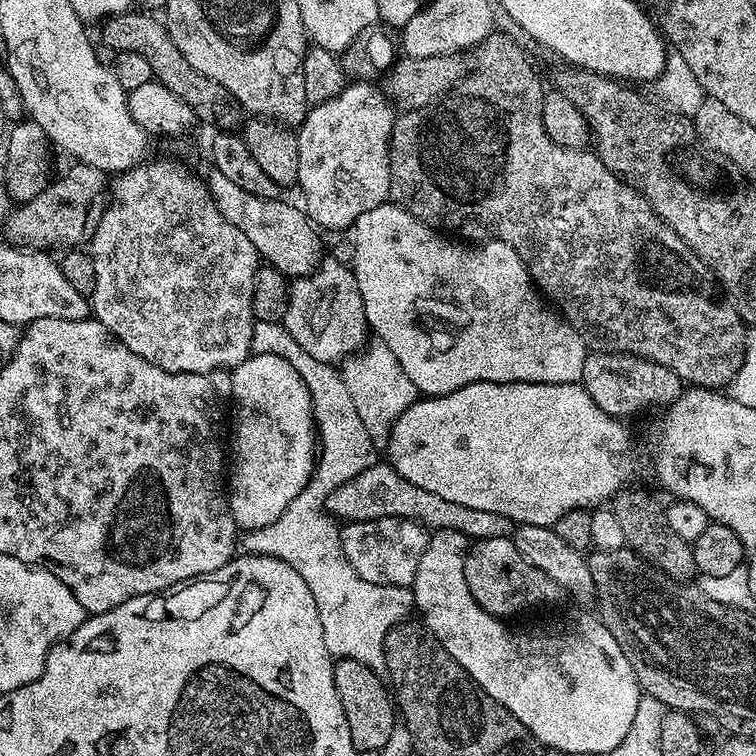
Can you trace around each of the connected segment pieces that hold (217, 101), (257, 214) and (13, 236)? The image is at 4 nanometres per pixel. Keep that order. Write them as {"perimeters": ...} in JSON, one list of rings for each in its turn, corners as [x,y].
{"perimeters":[[[[129,10],[117,16],[107,17],[99,25],[99,28],[101,27],[99,39],[106,47],[112,48],[115,53],[142,54],[142,58],[146,58],[146,62],[150,62],[150,70],[154,79],[162,86],[166,86],[166,90],[170,90],[170,94],[182,98],[182,102],[186,102],[186,106],[190,106],[193,117],[199,123],[201,120],[204,124],[213,124],[216,130],[239,129],[242,124],[242,109],[236,99],[225,88],[218,86],[218,82],[214,82],[214,78],[206,78],[206,74],[194,70],[194,66],[190,66],[190,62],[186,62],[186,58],[182,58],[182,50],[178,50],[178,46],[174,46],[167,28],[157,17],[155,20],[152,16],[155,15],[144,10]]],[[[215,170],[209,172],[209,176],[206,176],[208,192],[218,206],[222,218],[226,218],[230,226],[238,226],[238,230],[242,230],[242,234],[246,234],[246,238],[254,242],[254,250],[265,265],[277,268],[282,275],[289,278],[307,276],[316,269],[322,259],[321,233],[317,225],[297,205],[296,209],[294,205],[287,204],[284,198],[271,200],[246,194],[246,190],[242,190],[242,186],[234,186],[234,182],[226,178],[226,174]]],[[[79,162],[71,165],[65,176],[53,179],[38,194],[38,198],[30,198],[30,202],[13,207],[8,219],[3,221],[3,239],[9,245],[21,250],[52,250],[50,248],[71,249],[85,243],[90,238],[100,221],[100,215],[106,207],[106,173],[89,164]]]]}

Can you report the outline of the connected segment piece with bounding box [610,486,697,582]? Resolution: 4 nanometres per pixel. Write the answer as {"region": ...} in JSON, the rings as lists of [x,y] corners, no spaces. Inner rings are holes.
{"region":[[[628,486],[617,492],[610,501],[614,518],[618,518],[621,526],[625,545],[638,553],[647,564],[662,570],[662,574],[681,582],[691,581],[697,575],[691,543],[678,538],[678,534],[670,530],[670,522],[666,522],[666,508],[663,503],[660,505],[650,493],[632,487]]]}

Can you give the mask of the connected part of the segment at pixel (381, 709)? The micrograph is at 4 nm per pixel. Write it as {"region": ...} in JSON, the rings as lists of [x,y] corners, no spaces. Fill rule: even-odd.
{"region":[[[357,660],[335,661],[332,669],[334,686],[338,690],[338,698],[342,702],[342,710],[346,714],[346,722],[350,726],[350,738],[354,746],[362,754],[378,754],[386,746],[390,734],[398,723],[397,713],[394,711],[394,702],[387,687],[380,685],[380,680],[373,669],[367,668]]]}

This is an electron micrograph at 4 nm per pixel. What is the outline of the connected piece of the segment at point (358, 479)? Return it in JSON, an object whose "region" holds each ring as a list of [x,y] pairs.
{"region":[[[374,462],[362,474],[350,478],[328,497],[327,507],[337,521],[377,520],[378,518],[402,518],[413,520],[428,530],[447,530],[461,532],[469,541],[475,542],[499,536],[511,537],[514,525],[510,518],[502,518],[502,514],[490,514],[486,510],[470,510],[470,506],[458,506],[454,502],[446,502],[446,498],[438,498],[438,494],[430,494],[430,490],[422,490],[414,486],[414,482],[406,482],[402,474],[398,474],[387,462]]]}

